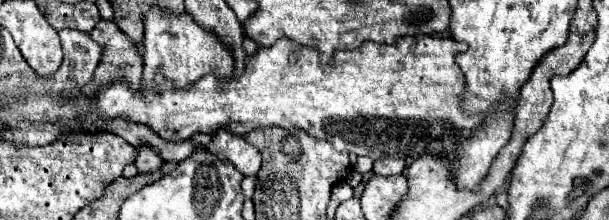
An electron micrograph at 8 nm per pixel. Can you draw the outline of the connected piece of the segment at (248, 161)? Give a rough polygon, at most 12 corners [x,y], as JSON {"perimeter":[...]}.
{"perimeter":[[228,130],[214,136],[210,152],[228,158],[242,174],[256,174],[260,152]]}

